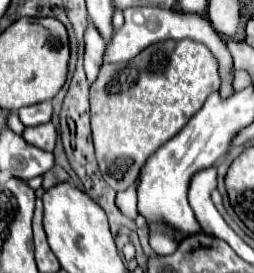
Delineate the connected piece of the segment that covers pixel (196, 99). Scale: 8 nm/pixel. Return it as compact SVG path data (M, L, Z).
M191 39L161 41L127 63L103 65L91 85L91 129L103 179L115 191L133 185L149 155L181 131L217 89L215 57L205 45Z

